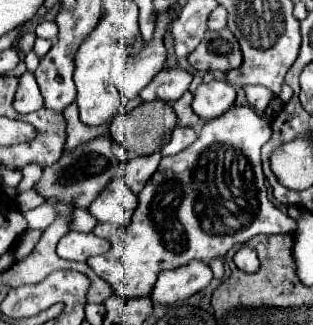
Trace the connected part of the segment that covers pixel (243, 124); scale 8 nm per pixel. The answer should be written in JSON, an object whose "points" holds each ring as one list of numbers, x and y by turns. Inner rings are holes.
{"points":[[234,106,220,118,206,122,194,144,176,156,162,158,156,174,142,194,138,194,140,202,132,216,132,224,128,228,112,230,112,248,102,256,92,256,88,260,90,268,106,278,114,288,114,294,120,294,122,300,130,300,152,292,160,268,172,270,192,260,210,264,212,258,224,258,236,242,246,242,256,234,292,234,296,222,280,212,266,196,266,178,260,164,260,148,266,140,270,140,270,122,264,116,258,116,250,106]]}

